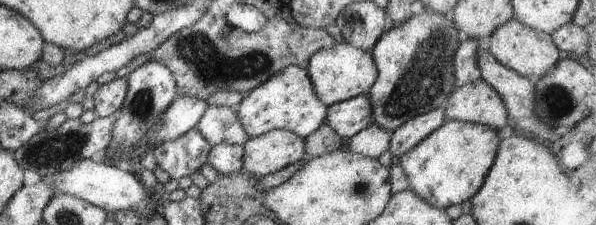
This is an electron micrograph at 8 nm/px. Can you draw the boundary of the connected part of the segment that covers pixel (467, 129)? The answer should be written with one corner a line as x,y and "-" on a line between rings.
447,120
427,135
414,149
399,157
400,166
410,179
410,190
426,203
440,209
470,199
484,183
500,145
498,130
480,123

